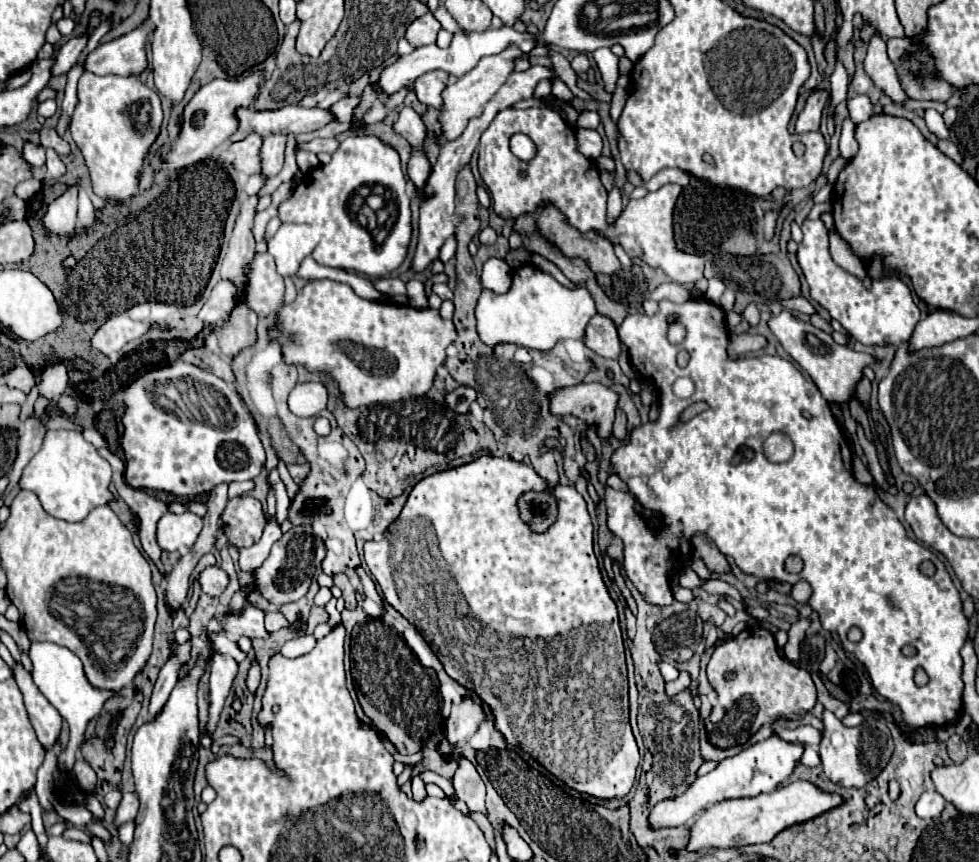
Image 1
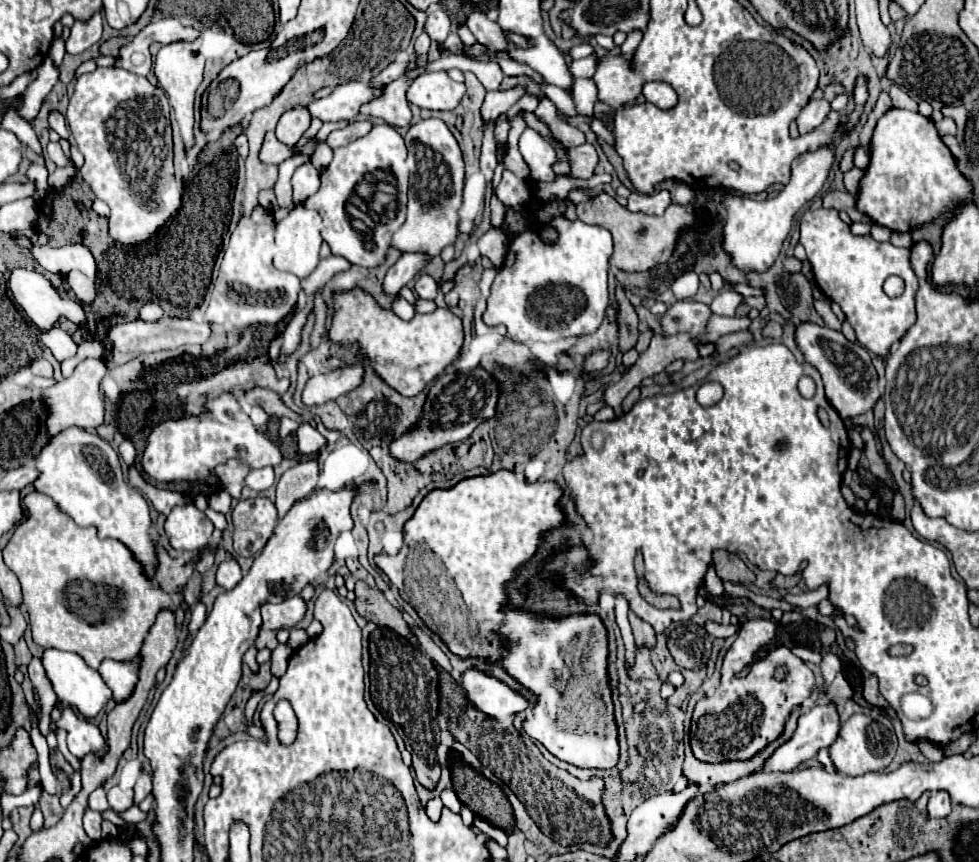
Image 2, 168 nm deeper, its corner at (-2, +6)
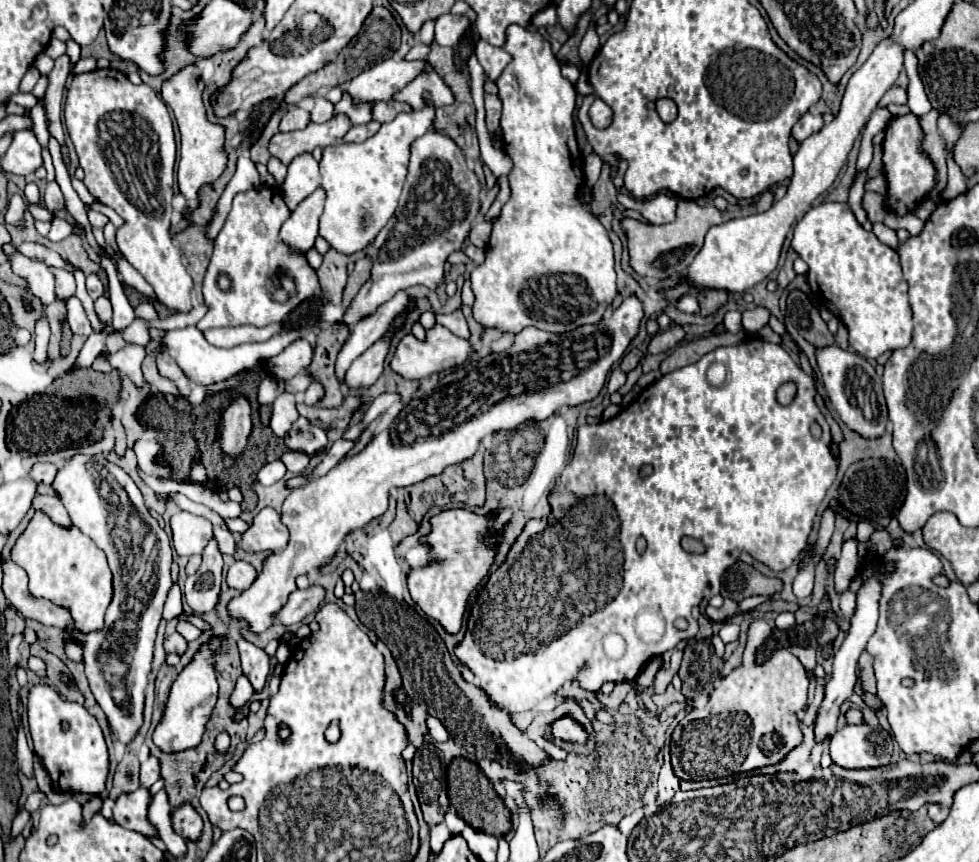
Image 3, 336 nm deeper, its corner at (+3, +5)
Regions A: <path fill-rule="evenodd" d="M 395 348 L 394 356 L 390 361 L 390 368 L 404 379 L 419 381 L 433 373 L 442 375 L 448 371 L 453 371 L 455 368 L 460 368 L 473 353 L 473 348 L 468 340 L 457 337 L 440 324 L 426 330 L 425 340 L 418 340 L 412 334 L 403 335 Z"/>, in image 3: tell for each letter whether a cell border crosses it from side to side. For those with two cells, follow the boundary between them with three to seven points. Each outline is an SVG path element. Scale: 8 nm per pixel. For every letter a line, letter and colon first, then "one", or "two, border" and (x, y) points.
A: one

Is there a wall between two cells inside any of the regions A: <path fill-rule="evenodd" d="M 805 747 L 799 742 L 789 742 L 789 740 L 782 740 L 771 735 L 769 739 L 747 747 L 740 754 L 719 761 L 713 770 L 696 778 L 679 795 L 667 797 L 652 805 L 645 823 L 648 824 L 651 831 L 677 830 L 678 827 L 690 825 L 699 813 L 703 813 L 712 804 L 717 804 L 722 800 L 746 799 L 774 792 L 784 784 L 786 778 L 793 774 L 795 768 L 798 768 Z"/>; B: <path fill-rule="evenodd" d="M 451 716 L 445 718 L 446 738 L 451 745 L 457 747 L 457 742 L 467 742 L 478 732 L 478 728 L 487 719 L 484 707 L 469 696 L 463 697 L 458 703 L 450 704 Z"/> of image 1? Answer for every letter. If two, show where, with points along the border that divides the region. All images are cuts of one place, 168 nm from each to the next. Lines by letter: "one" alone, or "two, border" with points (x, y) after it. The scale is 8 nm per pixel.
A: one
B: one

